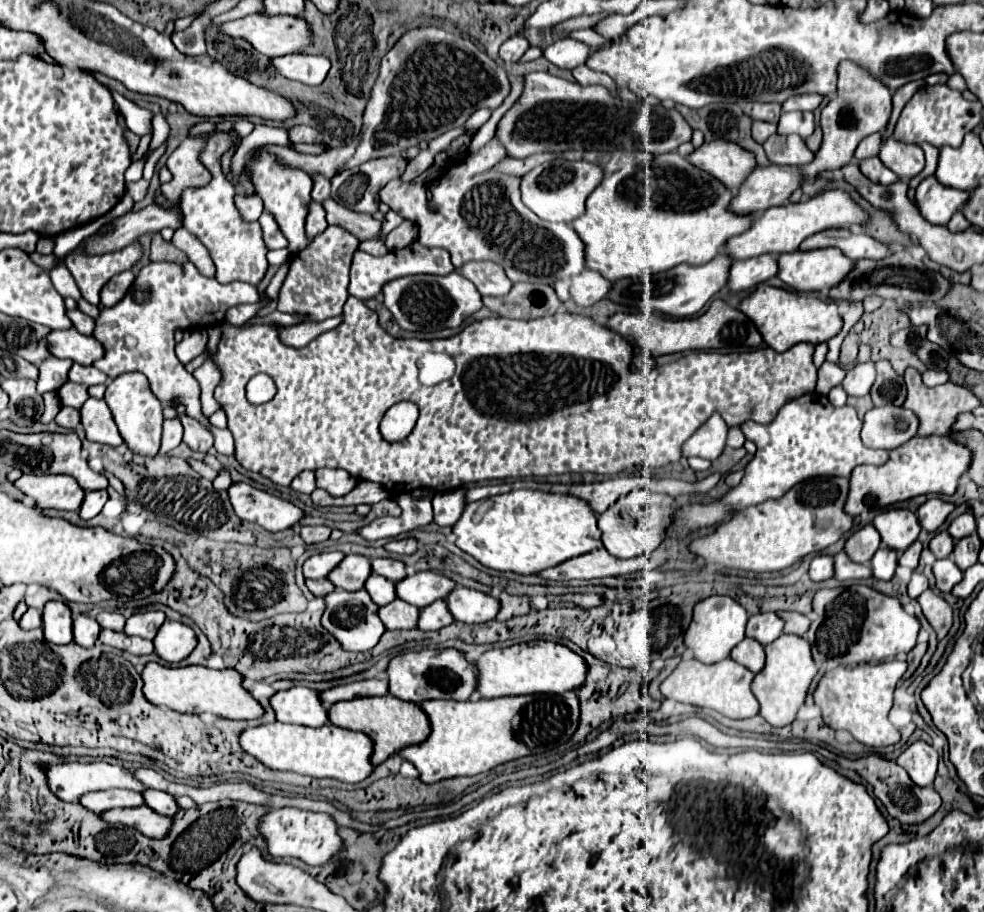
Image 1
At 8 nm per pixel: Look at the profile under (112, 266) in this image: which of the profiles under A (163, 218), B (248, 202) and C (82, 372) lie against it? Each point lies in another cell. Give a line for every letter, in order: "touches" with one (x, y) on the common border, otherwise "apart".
A: touches (107, 251)
B: apart
C: apart

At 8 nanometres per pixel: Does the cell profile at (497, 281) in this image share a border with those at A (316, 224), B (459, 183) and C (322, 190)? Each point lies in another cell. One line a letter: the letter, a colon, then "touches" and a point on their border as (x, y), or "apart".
A: apart
B: touches (491, 260)
C: apart

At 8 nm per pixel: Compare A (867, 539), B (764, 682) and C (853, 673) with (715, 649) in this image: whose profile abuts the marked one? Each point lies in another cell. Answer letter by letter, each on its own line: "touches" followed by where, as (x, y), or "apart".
A: apart
B: apart
C: apart

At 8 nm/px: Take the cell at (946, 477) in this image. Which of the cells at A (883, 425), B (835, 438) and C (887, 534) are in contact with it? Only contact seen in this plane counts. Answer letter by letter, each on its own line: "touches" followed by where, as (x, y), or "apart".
A: touches (903, 443)
B: touches (866, 464)
C: touches (887, 507)

